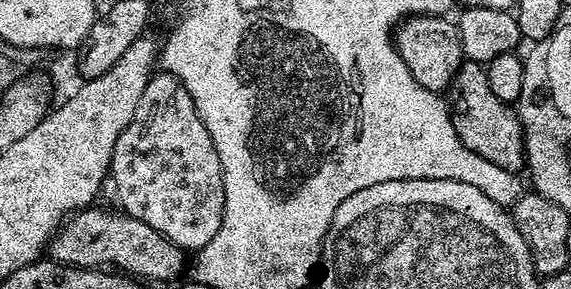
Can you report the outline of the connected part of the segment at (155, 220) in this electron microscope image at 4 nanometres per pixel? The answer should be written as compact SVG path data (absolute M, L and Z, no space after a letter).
M157 73L150 78L147 89L143 89L143 97L139 97L131 125L127 125L127 129L119 133L119 141L115 141L109 175L121 202L120 210L135 217L138 223L151 225L151 229L163 233L163 237L179 245L182 251L196 253L215 237L215 233L219 233L225 204L219 153L215 153L215 141L211 141L211 133L207 133L207 125L203 125L195 101L191 101L191 93L187 93L175 76Z

